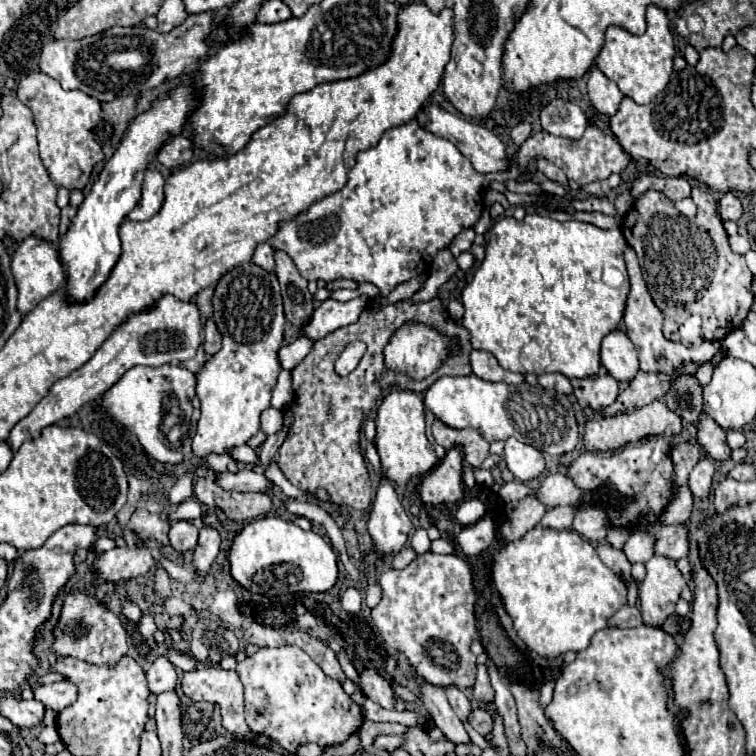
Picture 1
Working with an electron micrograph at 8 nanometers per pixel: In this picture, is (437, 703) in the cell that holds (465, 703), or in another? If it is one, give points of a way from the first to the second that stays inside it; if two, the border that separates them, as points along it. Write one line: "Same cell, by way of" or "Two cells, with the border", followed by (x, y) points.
Two cells, with the border (444, 687), (445, 694), (447, 695), (451, 708), (453, 708), (453, 712), (455, 712), (455, 714), (463, 721)

